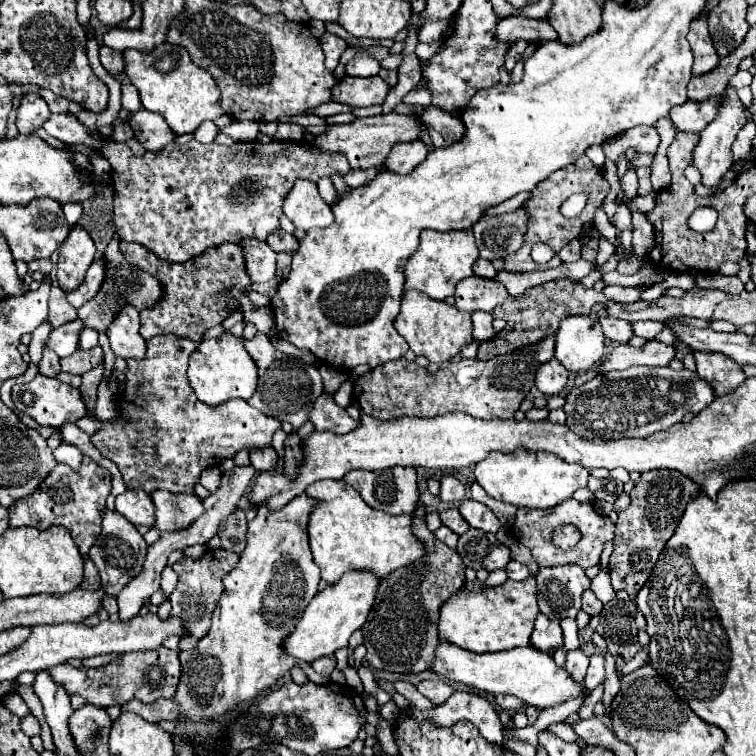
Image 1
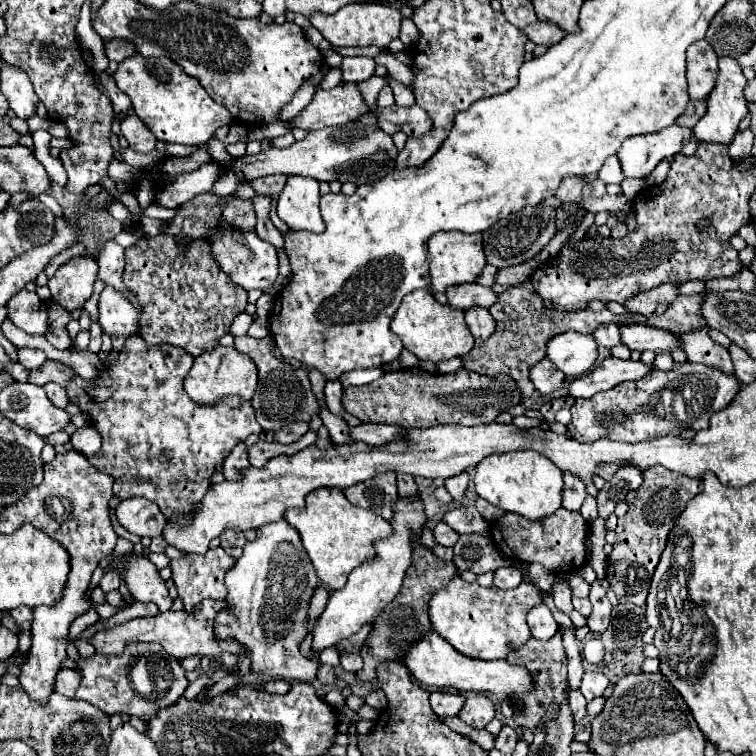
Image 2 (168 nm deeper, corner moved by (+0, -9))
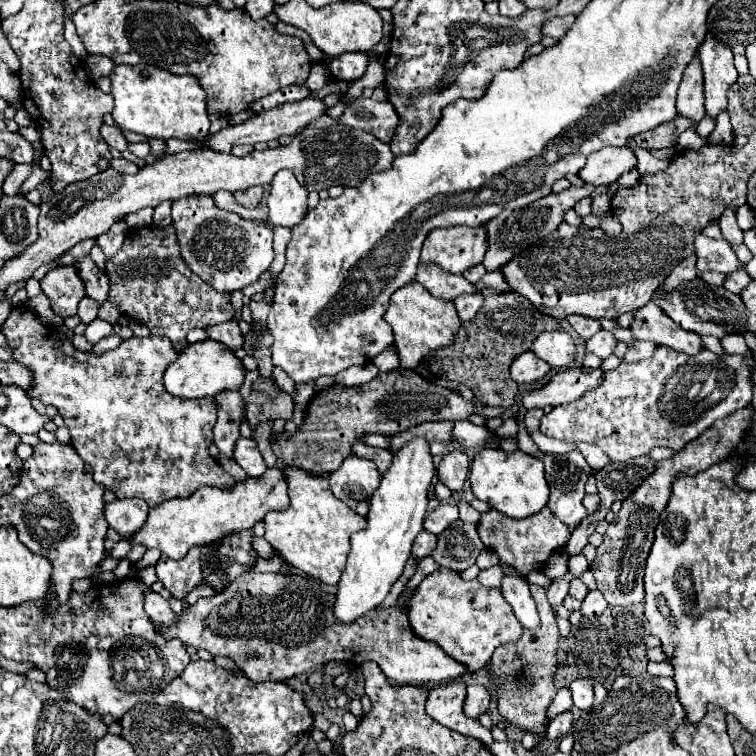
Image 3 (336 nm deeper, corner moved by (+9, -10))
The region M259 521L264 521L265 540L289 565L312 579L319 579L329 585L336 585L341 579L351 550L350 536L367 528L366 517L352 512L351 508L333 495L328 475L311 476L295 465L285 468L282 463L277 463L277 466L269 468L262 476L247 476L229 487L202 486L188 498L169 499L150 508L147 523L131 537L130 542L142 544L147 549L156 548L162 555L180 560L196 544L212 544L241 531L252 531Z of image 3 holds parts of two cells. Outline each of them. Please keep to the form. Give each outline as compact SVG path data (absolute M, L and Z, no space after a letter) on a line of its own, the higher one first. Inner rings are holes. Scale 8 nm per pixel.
M277 463L266 470L262 476L247 476L244 480L236 481L229 487L202 486L188 498L169 499L155 508L150 508L147 523L142 530L131 537L132 544L142 544L147 549L156 548L162 555L167 555L172 560L184 558L196 544L212 544L220 542L222 538L231 536L241 531L252 531L255 524L264 521L267 513L271 511L283 511L290 506L288 485L286 483L286 469L282 463Z
M295 465L285 469L290 506L283 511L267 513L264 538L293 568L324 584L336 585L347 564L351 550L350 536L365 530L367 519L352 512L333 495L328 475L311 476Z

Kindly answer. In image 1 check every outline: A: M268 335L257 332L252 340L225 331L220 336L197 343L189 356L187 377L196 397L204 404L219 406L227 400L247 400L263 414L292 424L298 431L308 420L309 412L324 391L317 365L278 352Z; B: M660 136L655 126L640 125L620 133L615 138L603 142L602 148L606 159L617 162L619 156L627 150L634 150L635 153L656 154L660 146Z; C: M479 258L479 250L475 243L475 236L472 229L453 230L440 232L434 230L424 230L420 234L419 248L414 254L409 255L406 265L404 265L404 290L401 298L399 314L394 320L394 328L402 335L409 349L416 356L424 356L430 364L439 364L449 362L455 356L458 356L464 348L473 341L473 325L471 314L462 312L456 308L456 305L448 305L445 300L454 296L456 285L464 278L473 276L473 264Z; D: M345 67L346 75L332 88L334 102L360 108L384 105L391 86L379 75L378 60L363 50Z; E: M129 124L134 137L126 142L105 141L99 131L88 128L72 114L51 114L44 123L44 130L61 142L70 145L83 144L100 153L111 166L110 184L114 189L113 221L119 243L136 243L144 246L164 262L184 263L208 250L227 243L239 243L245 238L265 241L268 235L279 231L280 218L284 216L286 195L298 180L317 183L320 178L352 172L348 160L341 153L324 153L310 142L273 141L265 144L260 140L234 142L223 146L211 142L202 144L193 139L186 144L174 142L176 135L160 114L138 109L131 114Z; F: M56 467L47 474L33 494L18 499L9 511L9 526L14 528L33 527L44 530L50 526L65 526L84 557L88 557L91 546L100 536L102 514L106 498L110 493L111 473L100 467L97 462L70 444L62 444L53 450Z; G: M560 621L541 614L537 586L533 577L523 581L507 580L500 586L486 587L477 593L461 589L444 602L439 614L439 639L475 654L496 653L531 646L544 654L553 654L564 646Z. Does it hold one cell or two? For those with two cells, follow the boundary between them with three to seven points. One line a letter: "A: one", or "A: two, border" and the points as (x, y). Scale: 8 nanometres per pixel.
A: two, border (244, 339), (244, 349), (255, 364), (258, 376), (256, 388), (247, 400)
B: one
C: two, border (405, 291), (417, 289), (434, 299), (444, 301)
D: two, border (346, 75), (362, 76), (378, 75)
E: two, border (134, 136), (146, 149), (152, 151), (160, 150), (170, 141), (173, 141)
F: two, border (85, 457), (78, 469), (72, 469), (63, 462), (57, 463)
G: two, border (540, 614), (533, 623), (533, 629), (530, 634), (531, 644)

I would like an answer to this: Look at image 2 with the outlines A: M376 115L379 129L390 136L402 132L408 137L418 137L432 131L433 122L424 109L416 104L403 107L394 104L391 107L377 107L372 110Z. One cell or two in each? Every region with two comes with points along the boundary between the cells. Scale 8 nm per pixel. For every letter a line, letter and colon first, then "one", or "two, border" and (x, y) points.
A: one

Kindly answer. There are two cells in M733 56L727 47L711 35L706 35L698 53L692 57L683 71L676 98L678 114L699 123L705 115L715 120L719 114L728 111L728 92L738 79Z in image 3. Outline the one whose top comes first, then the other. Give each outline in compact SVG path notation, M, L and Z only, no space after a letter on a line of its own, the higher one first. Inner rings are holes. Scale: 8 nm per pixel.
M706 35L698 53L704 75L705 115L715 120L728 111L728 92L738 79L734 55L711 35Z
M699 53L687 63L682 75L676 98L678 114L696 123L704 118L704 75Z

